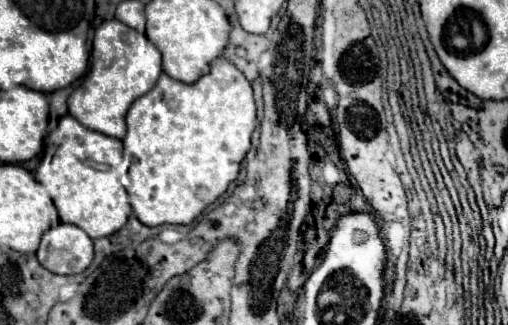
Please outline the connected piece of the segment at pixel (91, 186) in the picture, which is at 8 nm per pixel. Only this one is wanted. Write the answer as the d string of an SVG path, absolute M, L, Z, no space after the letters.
M70 114L45 139L36 178L46 186L58 216L66 224L84 228L88 236L104 238L118 232L132 212L124 184L130 175L130 158L124 156L124 142L84 128Z

